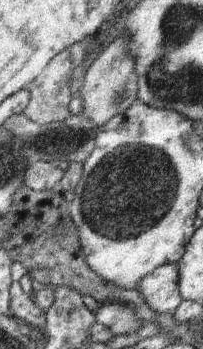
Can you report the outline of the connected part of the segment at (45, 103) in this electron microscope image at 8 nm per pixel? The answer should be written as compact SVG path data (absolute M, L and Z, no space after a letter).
M66 49L57 53L43 72L26 87L30 99L23 114L42 125L61 122L70 117L72 114L68 111L68 103L72 99L68 79L73 69L69 51Z

